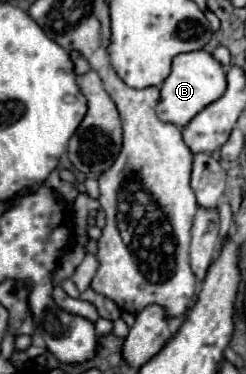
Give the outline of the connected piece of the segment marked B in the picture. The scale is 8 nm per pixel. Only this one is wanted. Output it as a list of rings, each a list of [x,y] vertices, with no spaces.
[[[196,50],[196,52],[186,52],[178,54],[172,60],[172,72],[164,80],[160,88],[160,100],[156,106],[156,114],[162,122],[176,124],[184,128],[202,108],[218,100],[226,90],[226,72],[218,60],[212,58],[210,52],[206,50]]]

